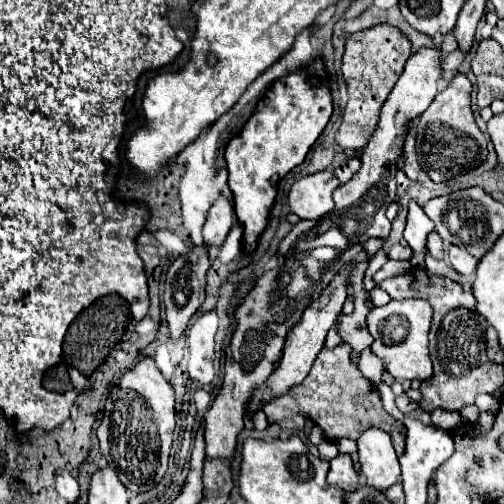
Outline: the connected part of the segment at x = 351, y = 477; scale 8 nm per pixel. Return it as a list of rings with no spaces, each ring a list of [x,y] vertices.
[[[337,455],[331,461],[331,469],[327,473],[327,483],[335,485],[339,489],[345,489],[345,491],[351,491],[359,485],[359,479],[357,479],[357,473],[353,469],[349,455]]]

